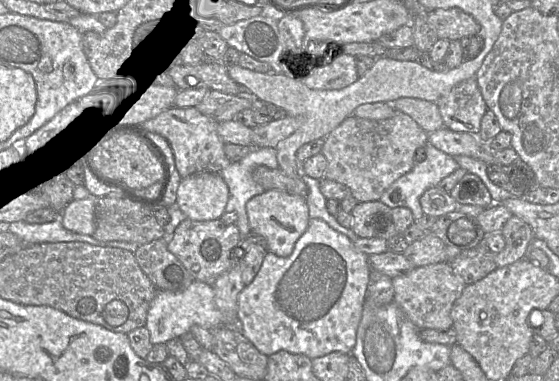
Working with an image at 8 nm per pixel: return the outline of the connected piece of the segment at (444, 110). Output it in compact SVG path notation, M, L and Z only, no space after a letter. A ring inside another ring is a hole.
M475 77L454 86L436 104L444 127L472 135L478 135L482 117L488 110Z

